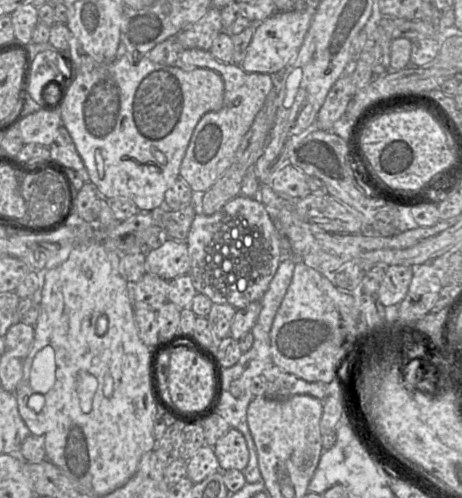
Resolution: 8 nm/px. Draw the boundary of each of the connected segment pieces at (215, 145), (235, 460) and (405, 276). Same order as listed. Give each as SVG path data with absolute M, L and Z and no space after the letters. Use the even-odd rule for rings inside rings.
M185 49L180 54L180 61L189 66L213 70L224 82L221 109L210 111L201 117L192 133L179 171L179 177L192 192L206 192L232 164L244 135L273 89L273 82L269 74L246 72L241 65L233 62L223 63L208 50Z
M235 428L221 437L213 447L220 470L243 471L249 462L249 451L243 434Z
M390 265L377 291L378 299L385 307L397 307L405 298L413 276L411 266Z

